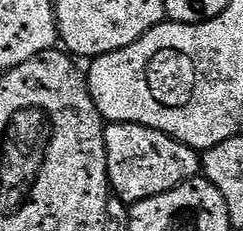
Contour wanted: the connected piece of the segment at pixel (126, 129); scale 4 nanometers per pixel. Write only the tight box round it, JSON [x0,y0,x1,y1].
[104,122,202,204]

